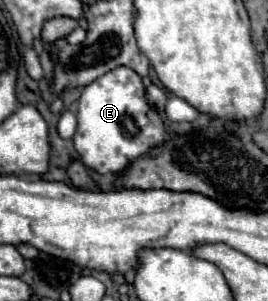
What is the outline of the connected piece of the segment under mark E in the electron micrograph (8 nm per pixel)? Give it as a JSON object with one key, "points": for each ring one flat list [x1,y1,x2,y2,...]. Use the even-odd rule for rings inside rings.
{"points":[[116,67,84,87,78,101,78,129,74,147,82,163,104,175,124,173,146,149,166,141,166,127,158,111,146,101,146,91,140,75,130,67]]}

